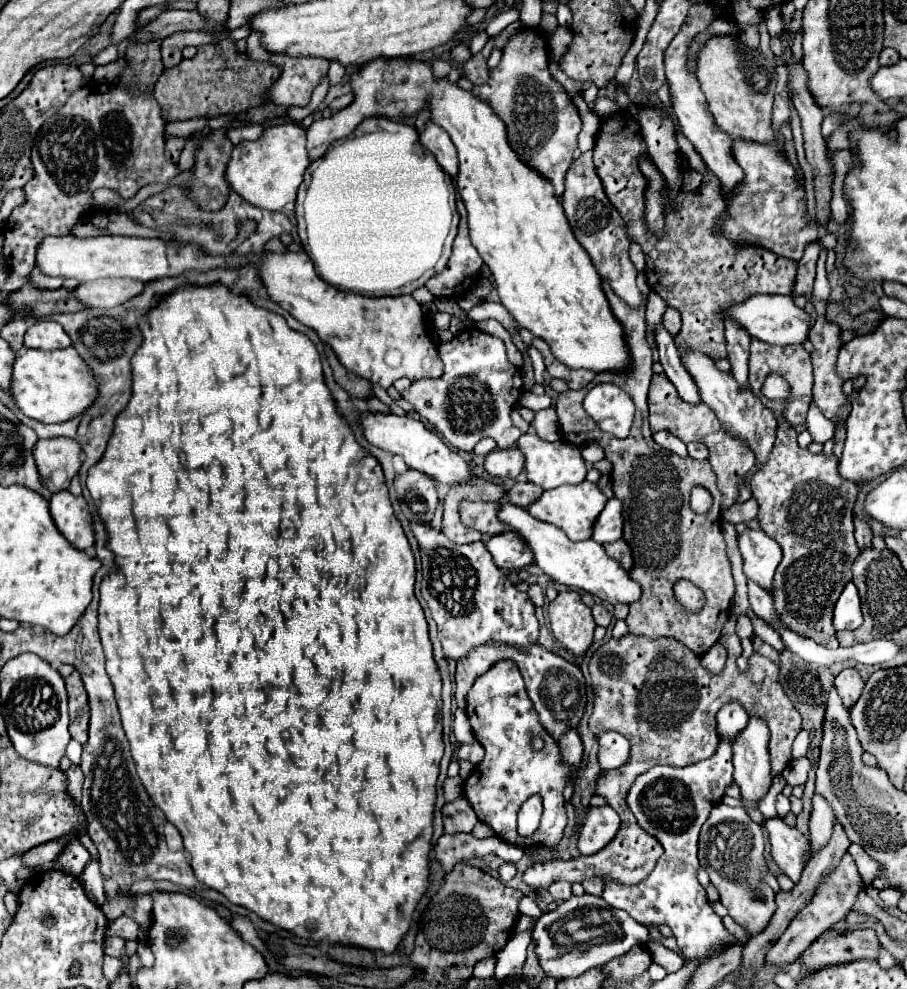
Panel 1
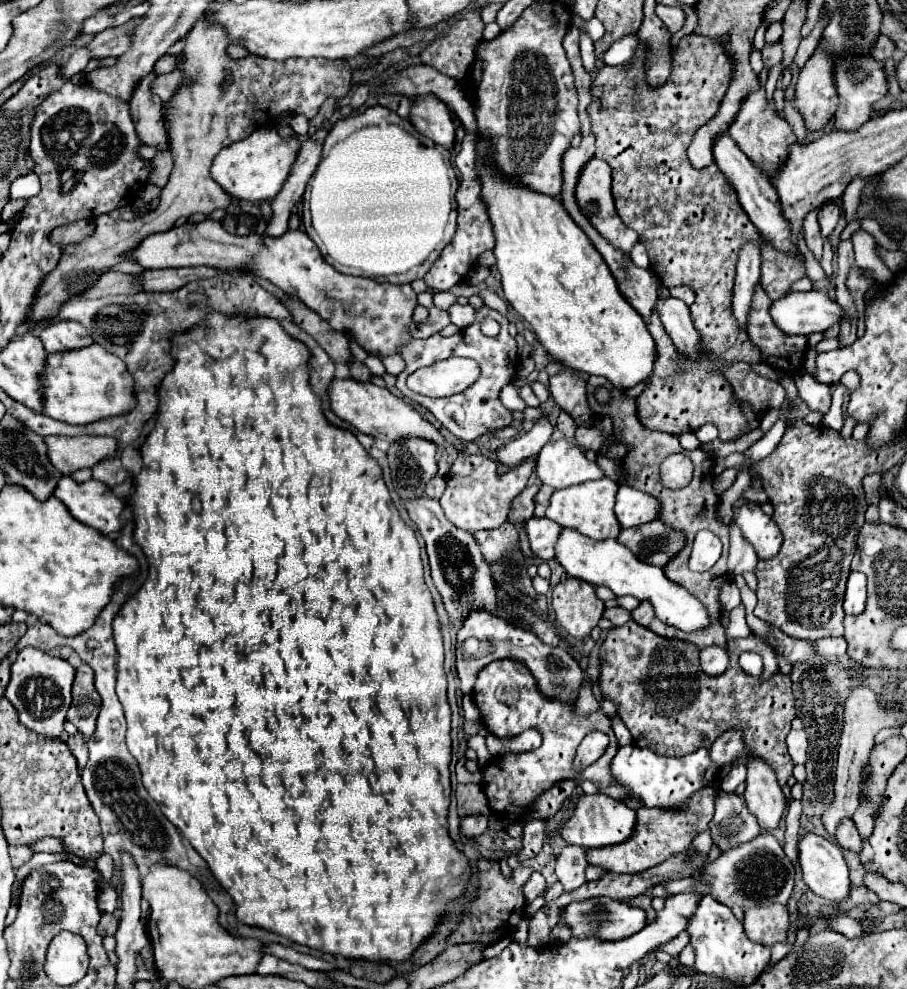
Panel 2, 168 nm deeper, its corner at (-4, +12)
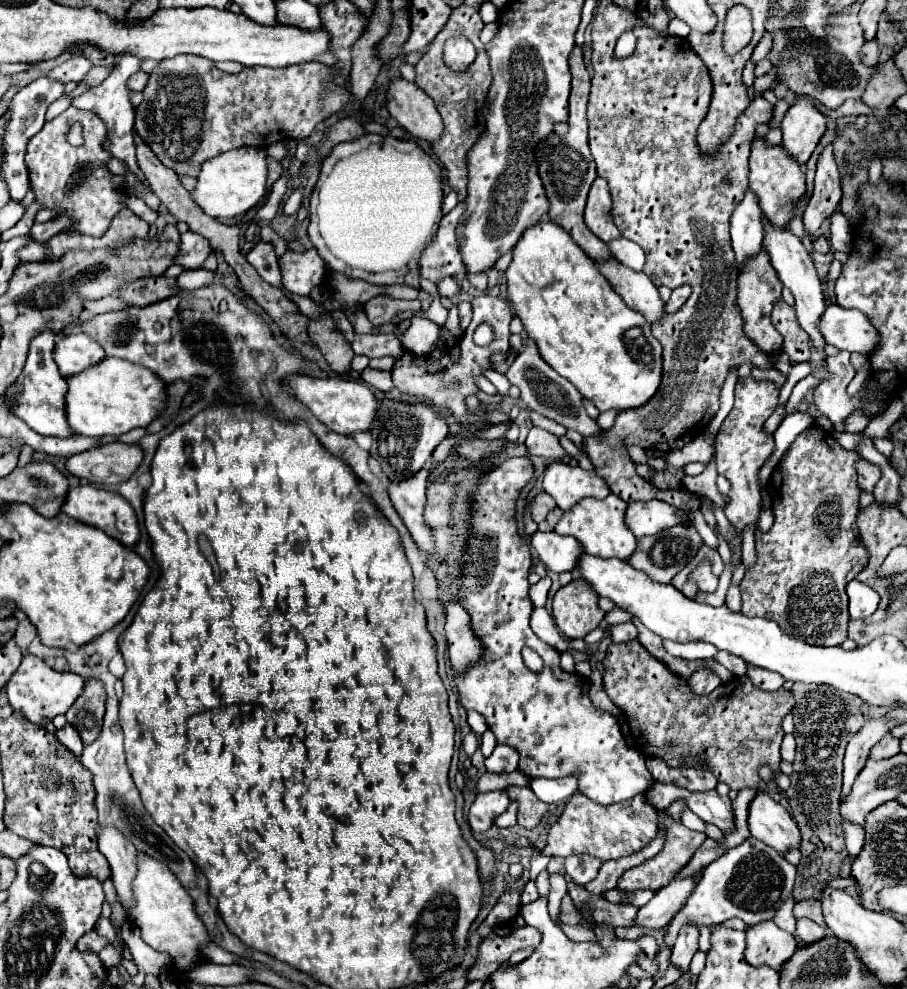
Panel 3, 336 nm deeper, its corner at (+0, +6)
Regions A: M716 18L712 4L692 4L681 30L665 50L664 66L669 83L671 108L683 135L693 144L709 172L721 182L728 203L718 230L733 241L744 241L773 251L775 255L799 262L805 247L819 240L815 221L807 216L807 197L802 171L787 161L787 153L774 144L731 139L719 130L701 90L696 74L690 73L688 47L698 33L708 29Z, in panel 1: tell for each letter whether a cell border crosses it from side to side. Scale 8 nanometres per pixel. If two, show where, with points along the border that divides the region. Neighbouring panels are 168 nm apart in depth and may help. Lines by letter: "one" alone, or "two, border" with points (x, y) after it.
A: two, border (734, 139), (732, 154), (743, 171), (744, 178), (735, 188), (733, 194), (722, 192)

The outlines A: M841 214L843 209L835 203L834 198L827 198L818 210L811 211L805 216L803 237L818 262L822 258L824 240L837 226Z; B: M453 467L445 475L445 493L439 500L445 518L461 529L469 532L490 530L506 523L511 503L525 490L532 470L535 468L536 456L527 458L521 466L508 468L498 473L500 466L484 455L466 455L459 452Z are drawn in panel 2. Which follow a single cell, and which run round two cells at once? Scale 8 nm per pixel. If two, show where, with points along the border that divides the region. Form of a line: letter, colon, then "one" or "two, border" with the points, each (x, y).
A: two, border (818, 210), (817, 222), (819, 232), (824, 239)
B: one

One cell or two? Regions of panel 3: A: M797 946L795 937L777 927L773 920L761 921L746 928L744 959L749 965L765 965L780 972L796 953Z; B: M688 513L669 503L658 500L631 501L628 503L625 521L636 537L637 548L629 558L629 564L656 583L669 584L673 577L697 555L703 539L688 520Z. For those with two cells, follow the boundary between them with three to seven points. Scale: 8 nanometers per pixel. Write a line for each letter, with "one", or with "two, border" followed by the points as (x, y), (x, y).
A: one
B: two, border (687, 520), (664, 528), (654, 534), (638, 536), (636, 538)

